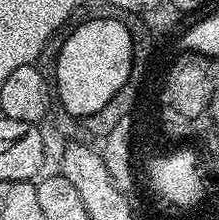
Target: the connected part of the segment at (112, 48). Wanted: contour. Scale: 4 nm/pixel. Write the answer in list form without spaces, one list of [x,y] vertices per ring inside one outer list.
[[[92,16],[69,35],[61,52],[54,55],[56,93],[60,102],[77,119],[87,120],[90,114],[107,110],[118,90],[130,79],[132,45],[125,23],[110,16]]]

